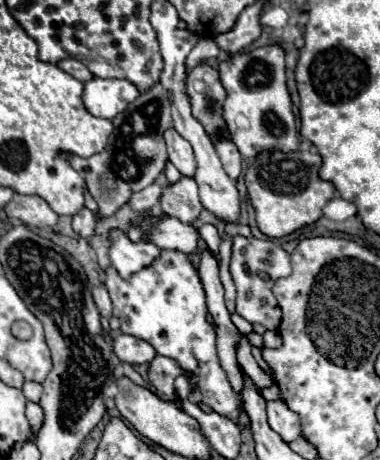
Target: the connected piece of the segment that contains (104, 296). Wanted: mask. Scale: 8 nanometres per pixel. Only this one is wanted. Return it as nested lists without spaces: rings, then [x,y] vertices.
[[[94,288],[92,294],[94,294],[94,302],[96,302],[100,314],[104,318],[110,318],[112,316],[112,302],[110,302],[110,296],[108,296],[106,288]]]

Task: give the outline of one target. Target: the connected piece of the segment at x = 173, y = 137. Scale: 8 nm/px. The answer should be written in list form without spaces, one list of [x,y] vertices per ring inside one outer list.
[[[168,130],[164,134],[166,144],[168,144],[168,156],[170,162],[178,168],[178,172],[186,178],[194,178],[196,174],[196,156],[192,152],[192,146],[176,132],[176,130]]]

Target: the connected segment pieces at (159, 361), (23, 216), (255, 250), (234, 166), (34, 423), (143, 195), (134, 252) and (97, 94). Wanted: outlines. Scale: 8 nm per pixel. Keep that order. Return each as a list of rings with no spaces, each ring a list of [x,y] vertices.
[[[156,356],[150,362],[148,374],[150,374],[150,384],[156,386],[160,398],[166,398],[166,382],[174,382],[178,376],[186,376],[186,378],[192,376],[192,374],[184,372],[176,360],[166,358],[166,356]]]
[[[14,194],[14,198],[6,204],[4,212],[8,218],[18,218],[24,224],[36,228],[44,228],[44,226],[54,228],[58,224],[56,212],[52,212],[48,202],[44,202],[40,196]]]
[[[232,236],[232,258],[230,274],[236,284],[236,314],[240,314],[250,324],[262,324],[267,330],[280,326],[282,310],[272,294],[272,286],[278,278],[290,274],[290,254],[276,246],[272,240]]]
[[[220,140],[220,142],[214,142],[214,146],[216,146],[216,152],[222,160],[222,166],[224,166],[226,174],[232,180],[238,180],[238,176],[242,174],[242,156],[240,156],[238,148],[234,146],[234,142]]]
[[[28,402],[28,406],[26,406],[26,416],[28,416],[30,426],[32,426],[30,432],[32,432],[32,436],[36,436],[38,428],[40,428],[40,424],[42,424],[42,412],[40,412],[40,406]]]
[[[152,184],[136,194],[132,194],[130,198],[130,208],[132,210],[144,210],[144,208],[154,208],[158,202],[160,202],[160,196],[162,196],[162,190],[158,184]]]
[[[122,230],[112,232],[110,260],[124,280],[130,280],[134,272],[152,266],[158,258],[160,258],[160,248],[156,248],[152,242],[132,244]]]
[[[92,78],[88,84],[84,84],[84,106],[92,116],[108,118],[112,120],[124,108],[140,96],[138,88],[128,80],[116,80],[116,78]]]

